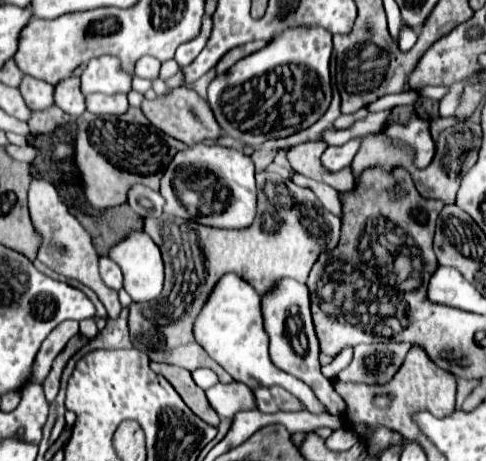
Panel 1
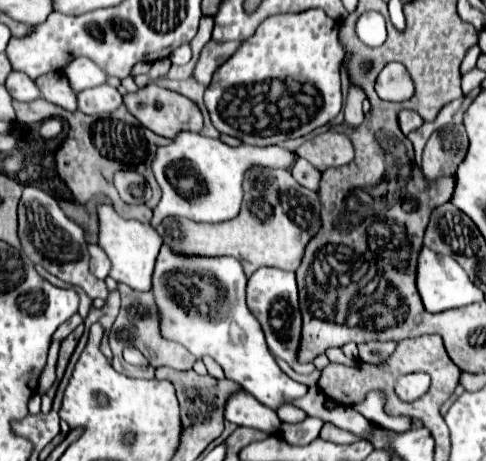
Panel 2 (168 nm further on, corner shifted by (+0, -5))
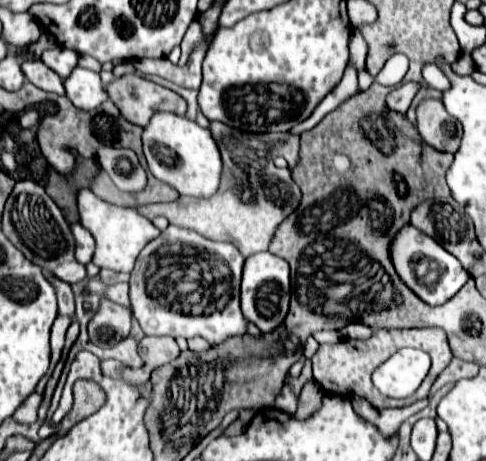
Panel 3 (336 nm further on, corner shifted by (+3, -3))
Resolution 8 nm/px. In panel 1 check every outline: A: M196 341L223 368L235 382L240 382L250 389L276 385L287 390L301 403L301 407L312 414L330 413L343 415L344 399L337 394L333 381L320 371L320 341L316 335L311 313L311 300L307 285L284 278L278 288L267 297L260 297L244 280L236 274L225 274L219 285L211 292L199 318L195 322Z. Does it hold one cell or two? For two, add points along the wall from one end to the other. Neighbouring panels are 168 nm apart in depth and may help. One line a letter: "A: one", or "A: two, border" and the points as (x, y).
A: two, border (261, 297), (263, 328), (268, 336), (268, 356), (271, 363), (301, 379), (327, 412)

